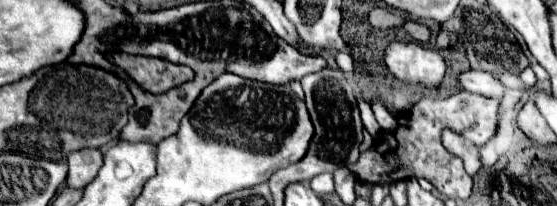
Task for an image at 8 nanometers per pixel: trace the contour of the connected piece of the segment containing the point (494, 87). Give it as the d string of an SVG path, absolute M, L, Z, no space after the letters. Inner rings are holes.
M468 70L462 72L458 78L460 86L468 92L474 94L482 94L482 96L492 96L492 98L502 98L506 92L506 86L498 80L498 76L490 74L490 72L476 72L476 70Z

